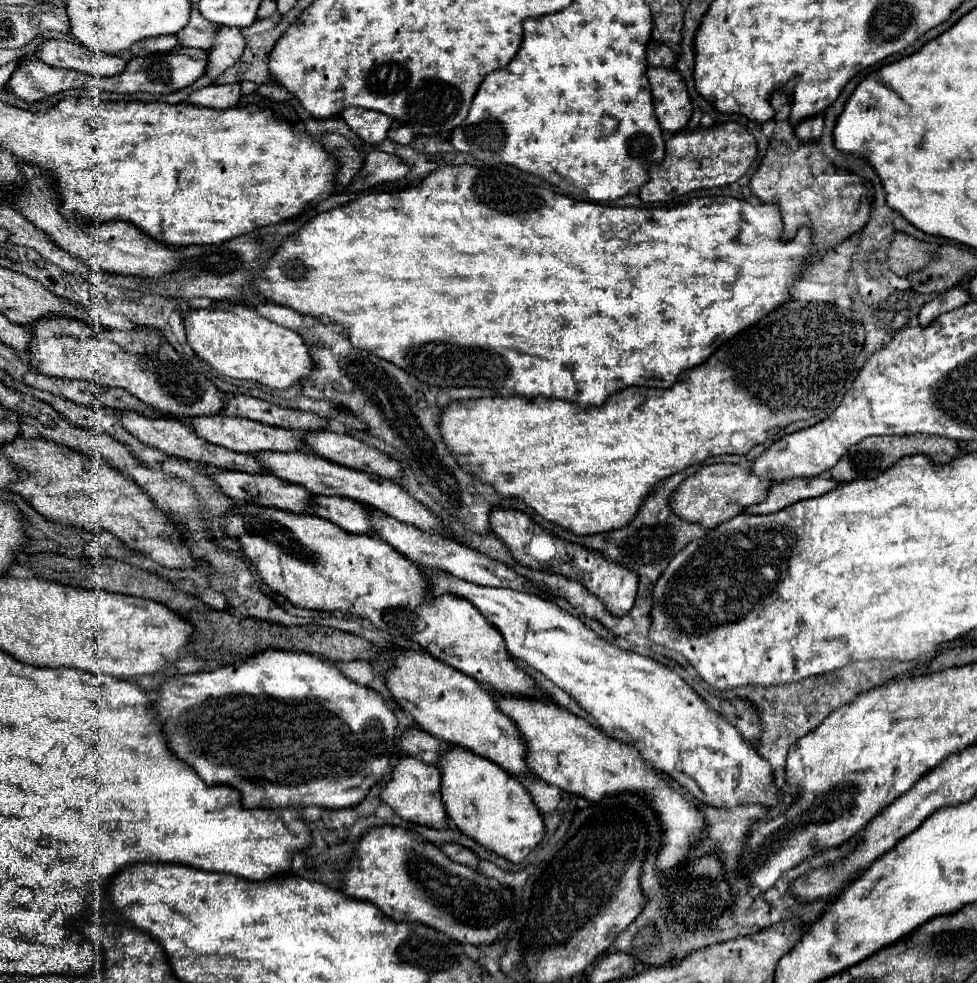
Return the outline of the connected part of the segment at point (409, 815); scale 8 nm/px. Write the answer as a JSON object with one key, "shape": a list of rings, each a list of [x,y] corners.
{"shape":[[[411,756],[399,758],[393,778],[381,790],[381,800],[385,804],[389,804],[407,822],[429,826],[429,828],[449,828],[449,818],[447,818],[445,806],[441,802],[441,770],[439,770],[439,766],[425,764]]]}

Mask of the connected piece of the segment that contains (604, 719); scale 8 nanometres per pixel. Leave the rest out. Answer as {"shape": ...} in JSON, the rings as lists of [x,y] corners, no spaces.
{"shape":[[[431,572],[429,582],[433,596],[453,592],[477,606],[499,628],[513,658],[525,660],[559,688],[567,690],[597,720],[607,736],[625,744],[639,746],[643,742],[643,756],[651,760],[651,766],[685,786],[701,804],[715,808],[743,804],[771,808],[781,804],[783,794],[773,782],[769,762],[665,664],[621,650],[597,636],[579,618],[561,610],[555,602],[537,594],[477,586],[441,572]]]}

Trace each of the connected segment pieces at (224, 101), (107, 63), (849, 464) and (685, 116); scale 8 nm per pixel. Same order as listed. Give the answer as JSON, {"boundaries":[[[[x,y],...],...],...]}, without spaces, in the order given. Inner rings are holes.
{"boundaries":[[[[235,82],[235,84],[211,84],[207,88],[201,88],[189,96],[189,102],[205,108],[225,110],[235,106],[239,98],[241,98],[241,84]]],[[[45,40],[37,50],[37,58],[49,66],[69,68],[91,76],[115,76],[127,66],[127,60],[121,56],[89,52],[89,48],[67,40]]],[[[869,436],[861,440],[861,444],[855,444],[839,462],[835,468],[831,468],[831,478],[839,482],[851,482],[851,480],[863,480],[863,478],[875,478],[879,472],[889,470],[897,460],[909,454],[929,454],[937,464],[951,462],[959,452],[959,444],[955,440],[945,440],[945,436]]],[[[649,66],[649,82],[655,100],[655,114],[665,132],[679,132],[691,118],[693,106],[687,84],[673,68]]]]}

